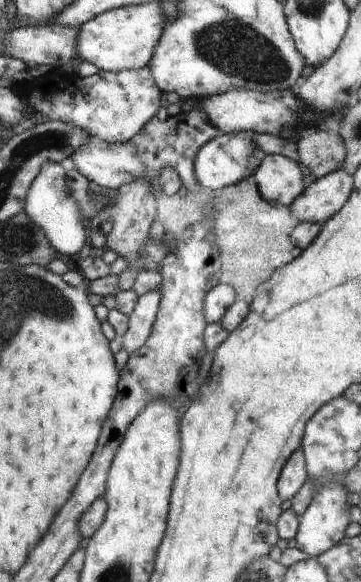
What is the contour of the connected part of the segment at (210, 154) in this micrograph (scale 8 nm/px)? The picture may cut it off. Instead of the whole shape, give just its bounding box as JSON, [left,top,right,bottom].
[195,131,262,191]

